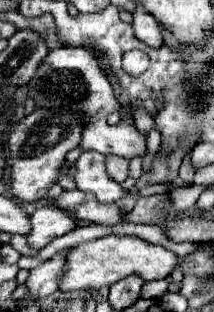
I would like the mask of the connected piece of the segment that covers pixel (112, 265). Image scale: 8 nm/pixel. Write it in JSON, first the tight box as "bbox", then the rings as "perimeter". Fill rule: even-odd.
{"bbox":[59,236,177,294],"perimeter":[[[103,236],[85,244],[79,244],[67,252],[67,260],[63,266],[63,276],[59,278],[59,290],[69,294],[77,290],[103,288],[111,286],[117,280],[139,274],[145,280],[159,280],[173,272],[177,264],[177,256],[163,246],[153,246],[137,236]]]}

